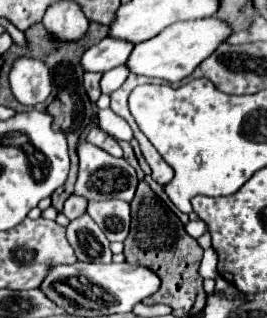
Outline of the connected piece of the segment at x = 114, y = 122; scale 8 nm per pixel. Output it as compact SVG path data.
M109 108L107 110L99 110L97 118L99 118L99 126L105 132L109 132L111 136L115 136L117 140L127 140L129 142L133 138L133 132L131 132L129 124L125 124L123 118L117 116L117 114L113 114Z

